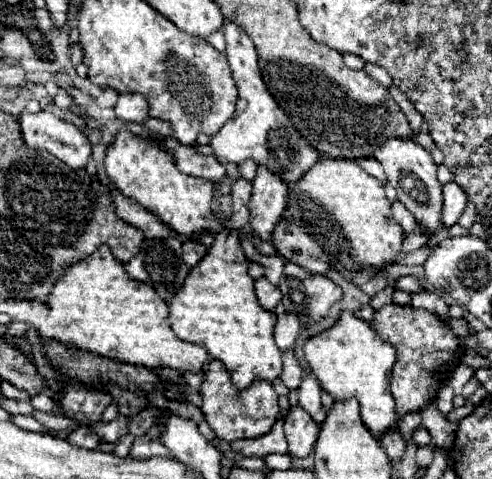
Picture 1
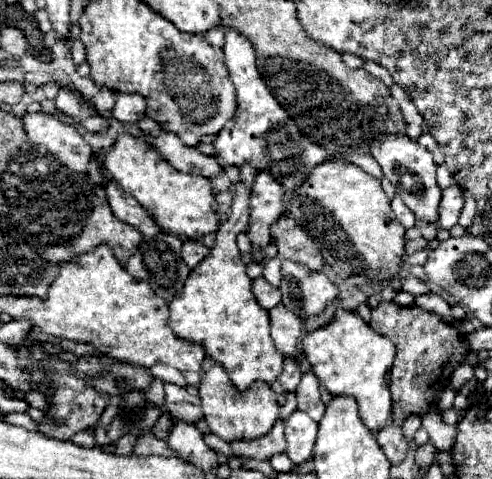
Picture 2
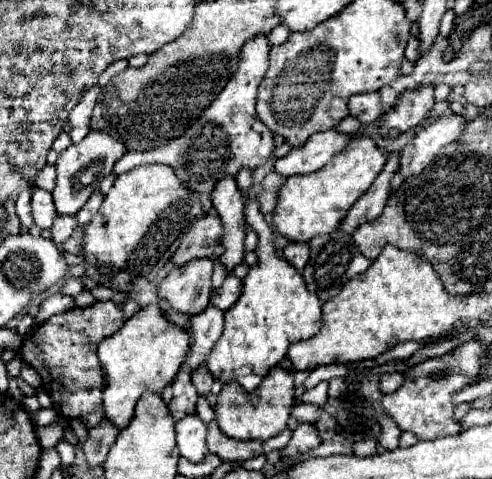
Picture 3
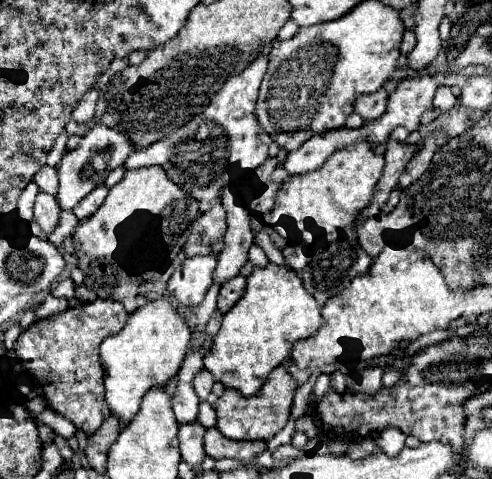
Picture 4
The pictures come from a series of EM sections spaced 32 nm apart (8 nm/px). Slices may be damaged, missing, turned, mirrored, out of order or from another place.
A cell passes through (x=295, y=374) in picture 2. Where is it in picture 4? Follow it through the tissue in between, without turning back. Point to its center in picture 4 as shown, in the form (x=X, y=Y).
(x=203, y=383)

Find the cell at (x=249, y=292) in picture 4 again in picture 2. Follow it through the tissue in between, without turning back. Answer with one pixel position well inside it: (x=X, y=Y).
(x=216, y=309)

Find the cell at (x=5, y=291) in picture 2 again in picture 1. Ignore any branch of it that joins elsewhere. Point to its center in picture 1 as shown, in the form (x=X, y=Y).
(x=17, y=219)

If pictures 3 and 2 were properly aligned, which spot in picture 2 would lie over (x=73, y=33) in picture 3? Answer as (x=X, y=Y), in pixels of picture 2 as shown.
(x=418, y=33)

